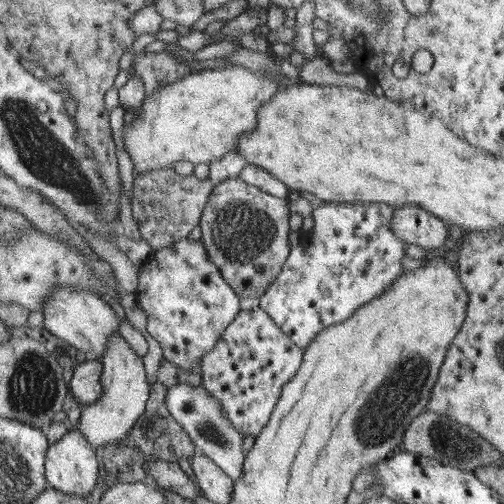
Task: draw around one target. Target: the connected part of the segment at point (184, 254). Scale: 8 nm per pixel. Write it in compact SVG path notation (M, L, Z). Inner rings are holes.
M185 238L169 247L163 247L140 269L136 300L147 316L146 331L161 345L163 358L186 371L200 373L201 358L205 353L213 351L219 338L237 319L241 311L239 298L235 289L225 280L219 266L211 260L202 240L194 242Z

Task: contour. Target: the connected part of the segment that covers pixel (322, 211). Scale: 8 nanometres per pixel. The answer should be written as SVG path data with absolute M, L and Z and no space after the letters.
M326 202L314 210L311 237L292 248L284 270L268 291L260 297L259 306L273 317L280 328L304 350L325 328L344 323L375 296L381 295L401 275L400 264L405 255L404 241L392 232L391 207L381 202L337 204Z

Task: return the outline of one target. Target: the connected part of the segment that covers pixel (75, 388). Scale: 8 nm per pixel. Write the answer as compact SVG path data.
M82 361L70 382L72 393L80 405L93 405L104 396L102 362Z

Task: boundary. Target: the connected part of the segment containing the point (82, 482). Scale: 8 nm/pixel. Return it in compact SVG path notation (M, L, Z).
M69 427L67 433L49 447L46 461L46 477L48 478L48 484L53 485L55 489L90 498L91 492L97 487L100 476L98 452L89 443L89 439L83 435L83 431Z

